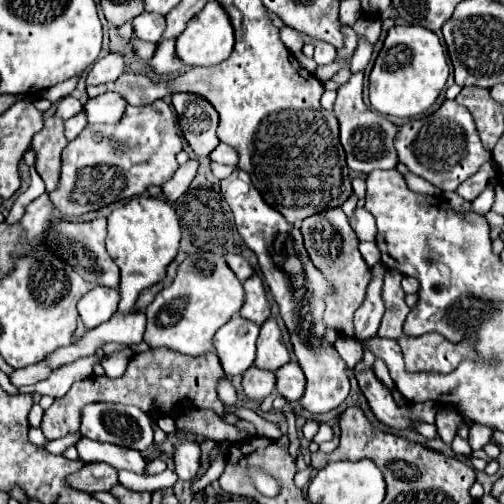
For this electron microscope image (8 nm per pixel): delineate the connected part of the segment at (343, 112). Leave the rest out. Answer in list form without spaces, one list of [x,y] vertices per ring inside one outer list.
[[[363,72],[351,74],[349,82],[337,90],[337,100],[333,112],[341,126],[341,144],[347,154],[347,166],[355,172],[369,174],[377,168],[395,168],[399,164],[395,152],[395,136],[399,132],[397,124],[389,122],[385,116],[371,112],[363,102]]]

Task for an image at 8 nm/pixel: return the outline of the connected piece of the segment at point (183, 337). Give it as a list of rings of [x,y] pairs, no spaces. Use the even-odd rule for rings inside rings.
[[[221,254],[211,258],[187,256],[177,268],[173,284],[169,288],[163,288],[145,308],[145,316],[149,320],[147,324],[149,328],[145,330],[145,342],[149,342],[151,348],[165,346],[189,356],[201,356],[213,352],[215,332],[233,314],[239,312],[243,300],[245,300],[243,284],[231,272]]]

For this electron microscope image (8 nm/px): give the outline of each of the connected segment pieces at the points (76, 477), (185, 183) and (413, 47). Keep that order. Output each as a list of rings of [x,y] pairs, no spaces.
[[[103,462],[83,464],[83,468],[79,472],[67,476],[67,484],[71,488],[83,490],[87,494],[111,492],[111,488],[117,484],[117,470]]]
[[[189,158],[185,164],[181,164],[177,168],[177,172],[161,186],[163,188],[163,196],[171,202],[175,202],[191,184],[191,180],[195,178],[197,174],[197,168],[199,168],[199,160],[197,158]]]
[[[393,26],[369,76],[371,106],[395,118],[419,120],[437,102],[449,78],[446,49],[435,32],[423,26]]]

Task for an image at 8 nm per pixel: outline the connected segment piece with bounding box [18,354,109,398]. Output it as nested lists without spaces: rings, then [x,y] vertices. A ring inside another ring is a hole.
[[[91,354],[91,356],[85,356],[85,358],[79,358],[75,360],[75,364],[65,364],[63,368],[55,370],[47,380],[43,382],[37,382],[33,386],[20,387],[19,393],[26,394],[49,394],[53,398],[61,398],[69,392],[69,388],[75,384],[75,382],[81,382],[85,378],[91,378],[93,376],[93,366],[95,364],[101,364],[101,360],[105,360],[109,354]]]

